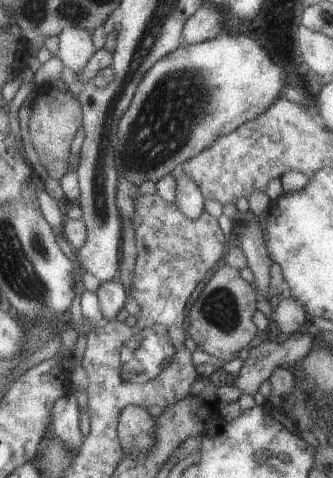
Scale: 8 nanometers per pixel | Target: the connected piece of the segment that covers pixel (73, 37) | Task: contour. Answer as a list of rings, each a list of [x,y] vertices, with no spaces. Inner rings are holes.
[[[79,27],[64,28],[56,37],[58,40],[56,55],[59,60],[65,67],[80,75],[89,57],[95,52],[91,31]]]

